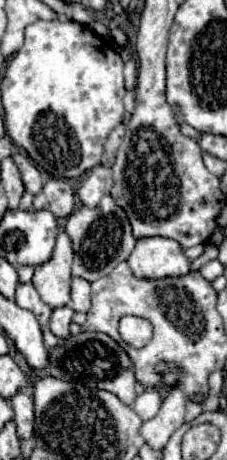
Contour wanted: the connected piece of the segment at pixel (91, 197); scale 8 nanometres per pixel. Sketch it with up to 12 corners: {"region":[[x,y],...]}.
{"region":[[105,166],[85,174],[77,196],[95,208],[109,194],[113,176]]}

